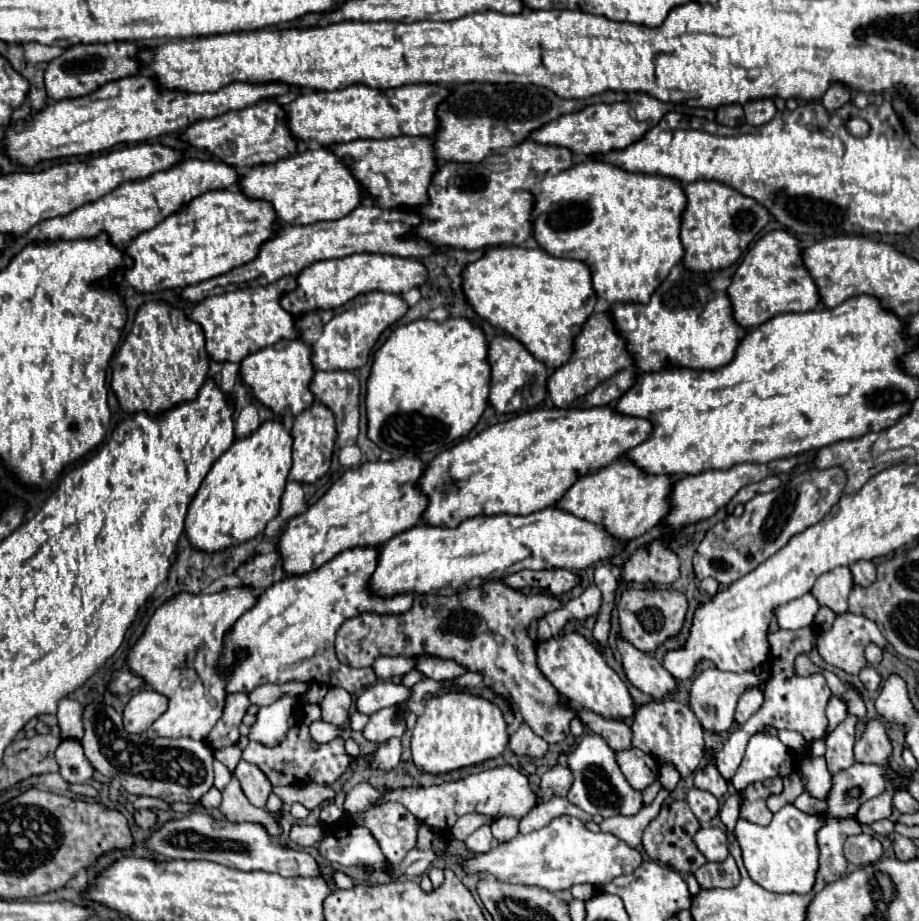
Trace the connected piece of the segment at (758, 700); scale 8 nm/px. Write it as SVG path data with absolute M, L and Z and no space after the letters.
M761 687L747 689L739 699L739 705L737 705L737 711L735 711L735 723L743 725L753 713L759 711L761 705L763 705L763 689Z

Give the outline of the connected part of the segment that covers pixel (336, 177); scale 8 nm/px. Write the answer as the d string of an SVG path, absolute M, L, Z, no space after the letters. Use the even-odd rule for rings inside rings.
M319 147L315 151L307 149L271 165L257 165L241 177L239 185L245 195L271 201L277 211L279 225L311 225L317 221L335 221L351 213L351 209L357 209L365 197L369 197L363 185L353 177L349 165L341 157L335 157L335 153L327 147Z

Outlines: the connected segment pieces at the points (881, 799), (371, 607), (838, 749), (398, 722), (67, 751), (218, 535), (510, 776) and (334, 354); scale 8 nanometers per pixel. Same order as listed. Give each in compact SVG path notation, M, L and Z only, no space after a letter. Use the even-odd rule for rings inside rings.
M889 787L885 793L881 793L879 797L873 797L869 801L865 801L859 811L857 811L857 821L859 823L873 823L877 819L885 819L891 815L891 797L893 797L893 789Z
M353 547L319 569L305 575L291 575L283 581L271 585L259 595L259 601L253 609L249 609L229 631L225 637L225 651L221 655L221 665L233 663L239 649L247 649L249 657L239 661L233 669L233 677L227 685L229 693L251 693L259 685L265 683L323 683L331 687L343 687L349 693L361 691L377 681L371 667L353 669L339 663L335 655L335 633L345 619L361 615L365 611L371 613L387 613L399 615L411 609L413 593L399 593L393 597L379 597L371 589L371 573L375 573L375 565L379 561L379 547ZM307 661L305 665L313 665L311 669L319 671L287 671L287 667L295 667Z
M849 715L827 739L827 767L831 773L837 773L841 769L847 769L855 763L853 757L853 745L855 745L855 725L857 725L857 717Z
M405 703L379 709L369 715L369 723L363 729L363 737L373 743L385 743L391 737L401 737L405 733Z
M65 739L55 751L61 775L69 783L87 783L93 777L93 765L83 753L83 747L75 739Z
M265 421L257 431L233 445L217 459L207 473L201 489L189 505L185 517L185 535L193 547L213 553L239 545L265 531L265 525L277 517L281 495L293 465L293 437L281 421Z
M511 765L493 767L475 775L461 777L457 781L445 781L441 785L387 791L383 801L397 801L405 805L419 821L441 831L449 831L457 823L457 819L467 813L479 813L493 819L499 819L499 817L523 819L531 811L531 807L535 807L537 803L535 793L529 787L529 777Z
M373 291L373 293L359 295L355 301L351 301L343 309L335 311L333 319L329 319L329 323L325 323L319 331L311 333L311 321L301 323L301 317L297 319L295 326L299 331L303 331L303 339L307 339L307 343L311 343L311 347L313 347L315 369L319 369L319 371L335 371L335 369L355 371L369 361L371 349L379 341L381 333L387 327L391 327L393 323L397 323L407 311L409 311L409 305L407 305L407 301L403 301L401 295Z

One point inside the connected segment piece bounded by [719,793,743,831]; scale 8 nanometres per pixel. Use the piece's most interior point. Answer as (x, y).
(729, 814)

